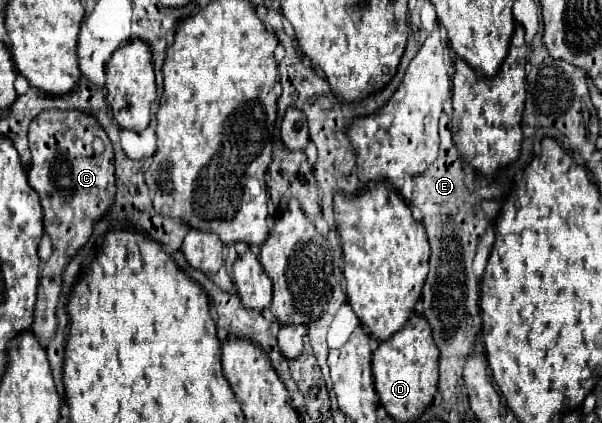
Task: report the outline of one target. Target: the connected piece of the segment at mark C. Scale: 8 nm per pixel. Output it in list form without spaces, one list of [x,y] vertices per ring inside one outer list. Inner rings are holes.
[[[46,109],[38,113],[34,123],[30,123],[28,139],[32,151],[28,181],[40,195],[44,209],[44,231],[52,241],[52,255],[44,263],[40,275],[40,289],[32,327],[42,347],[46,347],[56,333],[54,313],[60,295],[62,269],[68,259],[76,255],[80,247],[84,247],[84,243],[92,235],[94,223],[110,209],[114,201],[114,151],[106,131],[102,131],[102,125],[98,125],[94,115],[74,109]]]

